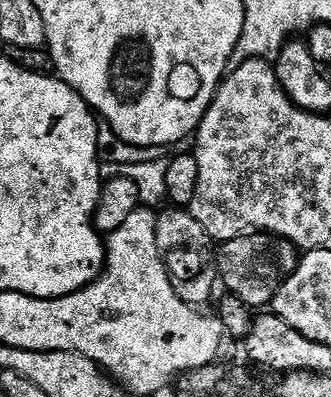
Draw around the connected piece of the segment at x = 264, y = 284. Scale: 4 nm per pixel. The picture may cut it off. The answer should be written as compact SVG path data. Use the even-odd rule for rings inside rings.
M243 234L219 247L216 269L219 281L227 293L238 296L238 300L247 306L268 308L275 303L280 285L295 272L300 259L298 247L284 238L277 238L275 234Z

